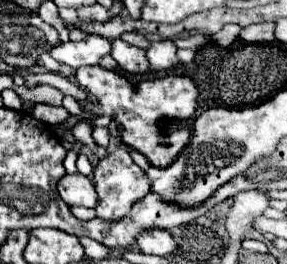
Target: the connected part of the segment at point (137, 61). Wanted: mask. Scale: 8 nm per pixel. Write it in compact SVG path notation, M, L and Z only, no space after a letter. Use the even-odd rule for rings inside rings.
M115 39L111 43L113 51L111 51L111 57L117 61L117 65L127 71L127 73L145 73L149 71L149 61L147 61L147 55L145 55L145 49L139 49L139 47L133 47L121 39Z

